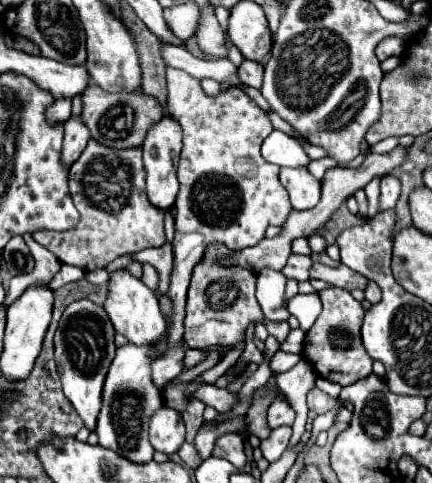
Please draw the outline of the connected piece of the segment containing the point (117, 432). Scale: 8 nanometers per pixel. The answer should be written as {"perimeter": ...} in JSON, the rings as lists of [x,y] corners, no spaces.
{"perimeter":[[[163,340],[163,348],[151,356],[147,348],[137,348],[137,344],[125,344],[117,348],[117,354],[107,372],[107,380],[103,384],[103,400],[101,412],[97,420],[97,436],[103,448],[111,448],[113,452],[125,456],[131,462],[149,462],[153,458],[153,446],[149,442],[149,418],[163,406],[161,390],[151,380],[151,360],[167,354],[167,340]]]}

